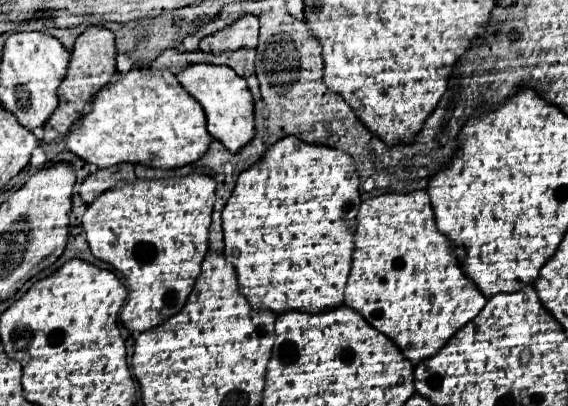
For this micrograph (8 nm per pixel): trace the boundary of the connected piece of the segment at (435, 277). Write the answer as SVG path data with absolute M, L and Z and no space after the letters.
M424 190L412 194L384 194L362 202L358 212L358 228L354 234L354 260L348 278L344 304L356 310L372 328L386 334L412 366L428 360L440 352L440 348L468 324L484 308L486 298L476 290L476 284L460 270L448 238L442 236L434 222L434 210Z

